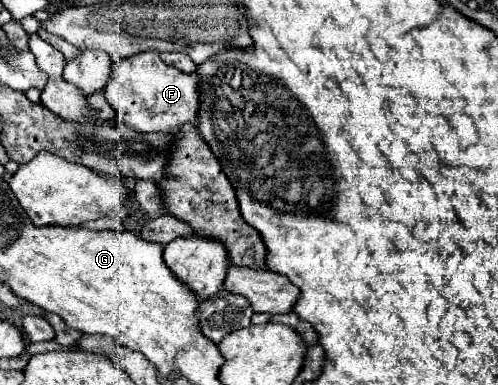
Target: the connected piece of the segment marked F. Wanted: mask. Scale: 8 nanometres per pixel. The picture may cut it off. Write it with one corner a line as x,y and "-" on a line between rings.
144,51
134,57
128,57
124,61
116,61
112,65
110,79
104,87
104,97
110,103
110,107
116,111
116,117
136,131
178,133
178,129
184,127
186,123
190,123
190,125
194,125
194,129
198,129
198,125
196,125
196,113
200,113
198,83
200,83
200,79
196,77
196,73
180,73
176,67
166,65
156,51

